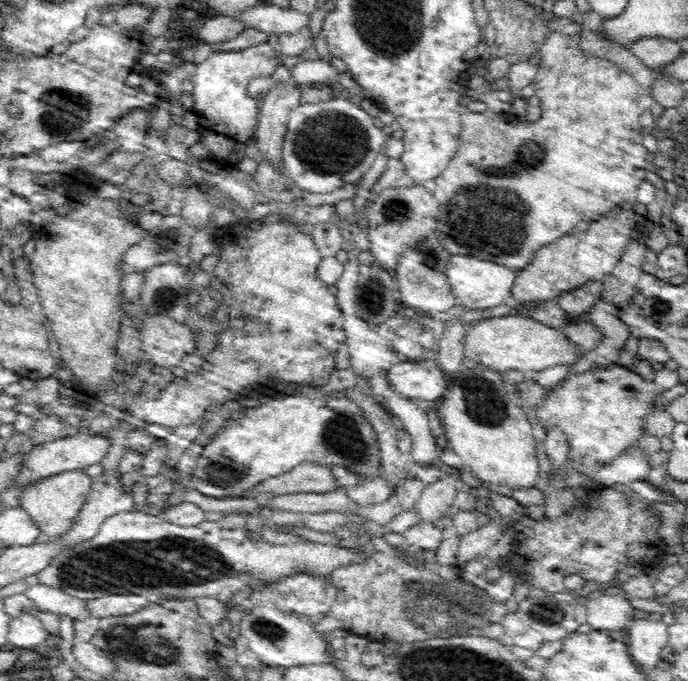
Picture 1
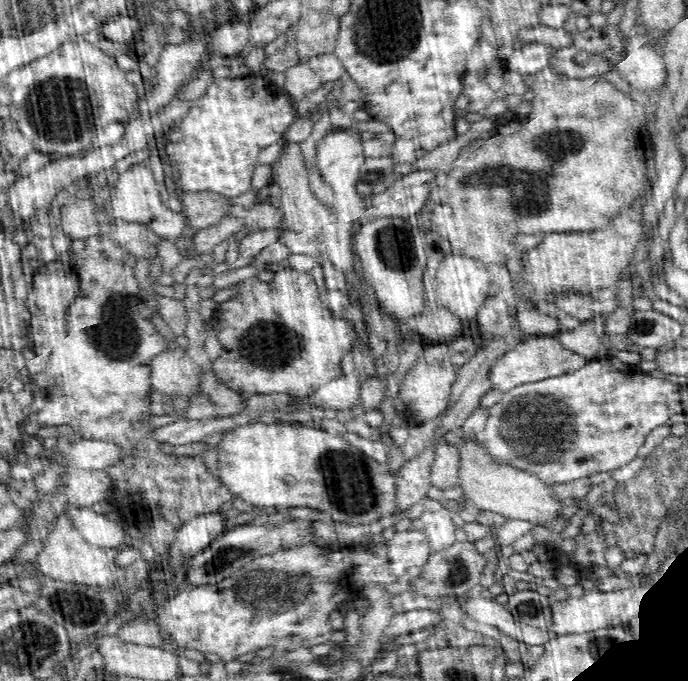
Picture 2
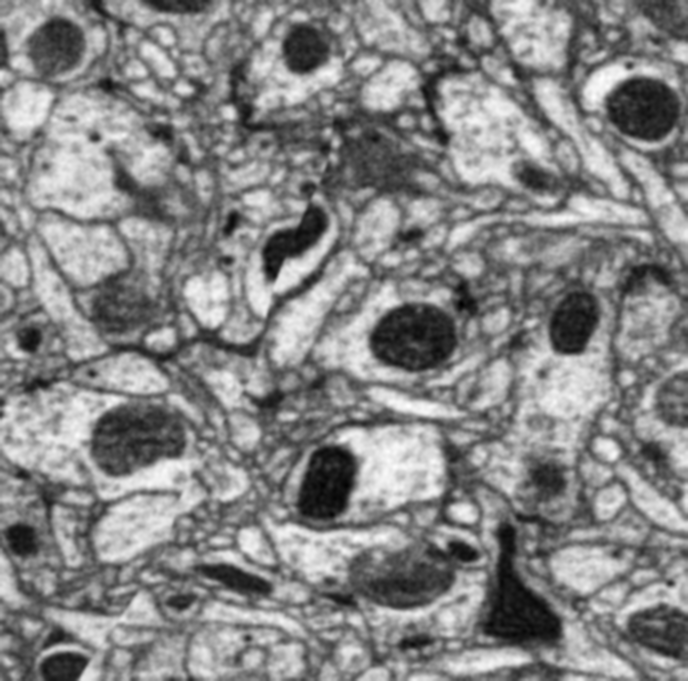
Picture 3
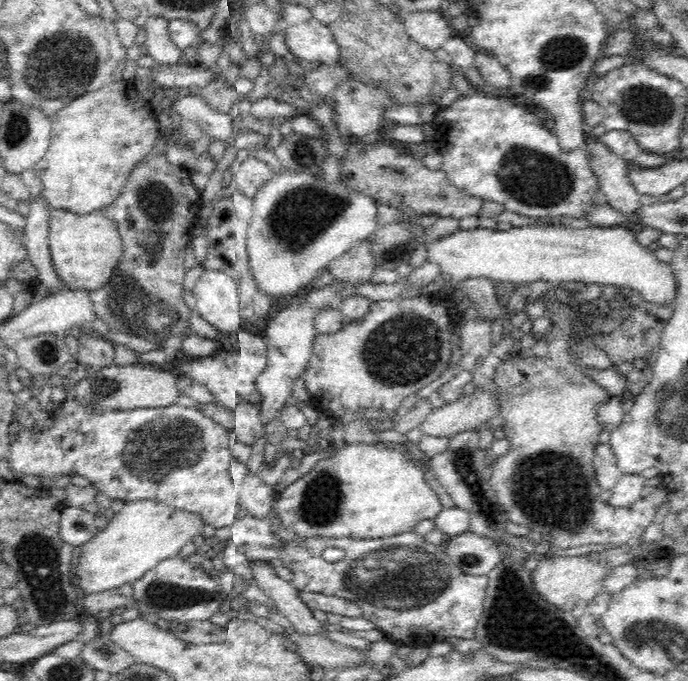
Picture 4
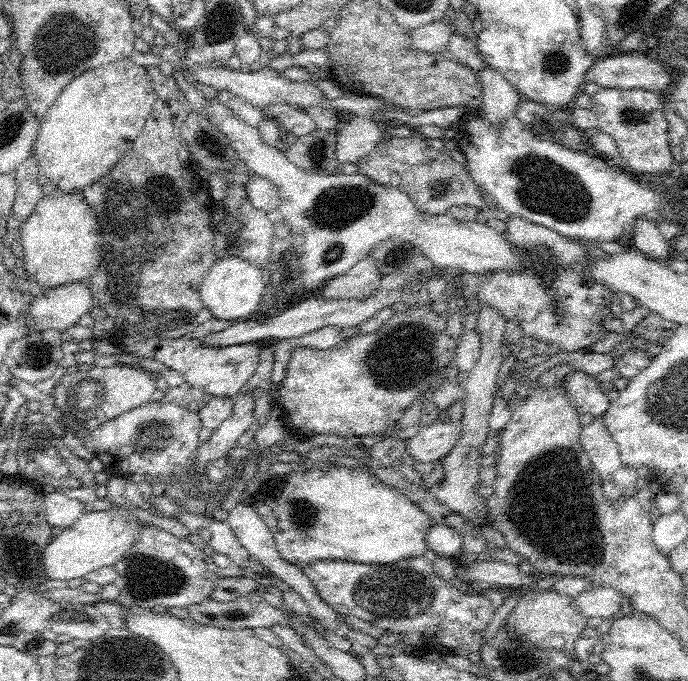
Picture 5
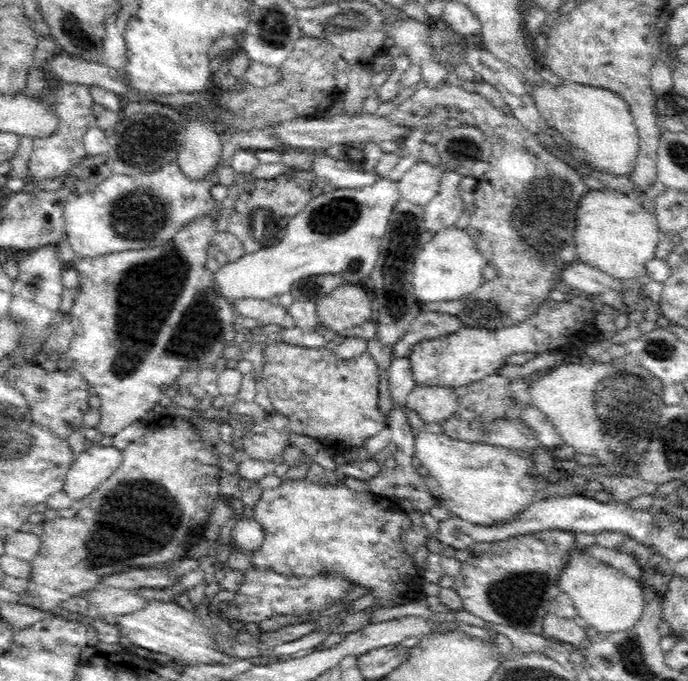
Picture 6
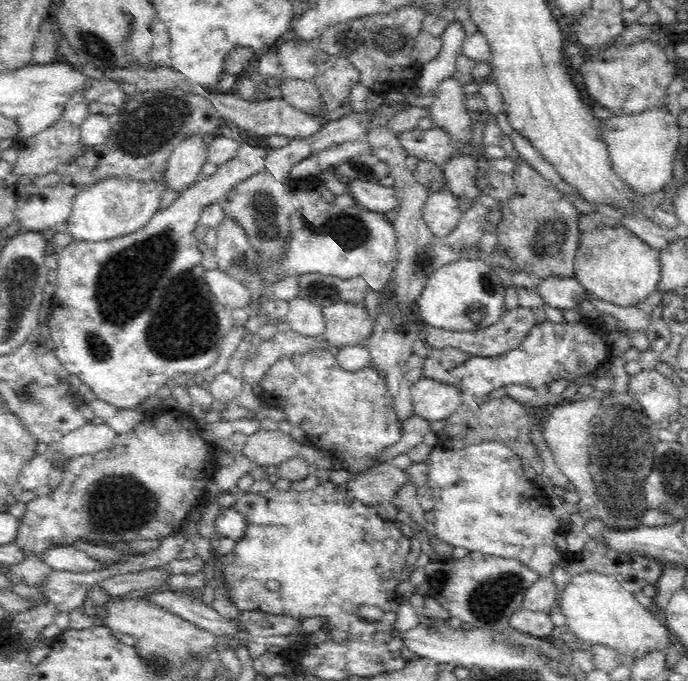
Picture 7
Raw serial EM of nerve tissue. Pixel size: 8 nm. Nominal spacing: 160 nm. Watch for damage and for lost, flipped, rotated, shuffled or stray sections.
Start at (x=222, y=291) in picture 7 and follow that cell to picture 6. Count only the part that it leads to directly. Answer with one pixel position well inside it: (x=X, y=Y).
(x=261, y=310)

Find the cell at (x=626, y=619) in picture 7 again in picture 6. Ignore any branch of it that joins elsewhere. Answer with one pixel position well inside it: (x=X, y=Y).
(x=607, y=601)

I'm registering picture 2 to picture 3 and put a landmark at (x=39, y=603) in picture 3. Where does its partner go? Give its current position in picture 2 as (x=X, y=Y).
(x=635, y=593)

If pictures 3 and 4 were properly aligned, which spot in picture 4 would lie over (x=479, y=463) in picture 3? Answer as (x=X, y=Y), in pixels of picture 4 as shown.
(x=475, y=467)

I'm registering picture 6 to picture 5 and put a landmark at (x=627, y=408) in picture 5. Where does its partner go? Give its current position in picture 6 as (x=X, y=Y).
(x=65, y=441)

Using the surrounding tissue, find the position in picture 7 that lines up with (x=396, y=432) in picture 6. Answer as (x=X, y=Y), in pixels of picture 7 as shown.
(x=400, y=433)

